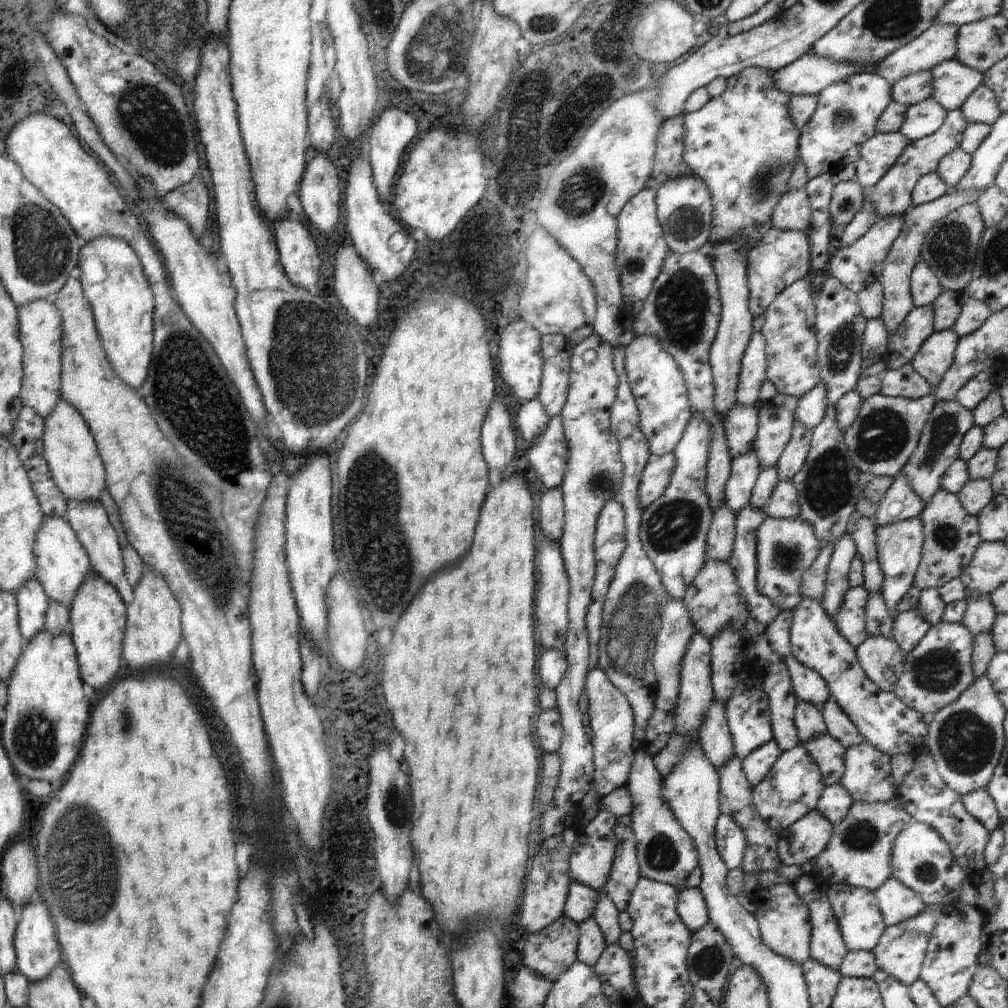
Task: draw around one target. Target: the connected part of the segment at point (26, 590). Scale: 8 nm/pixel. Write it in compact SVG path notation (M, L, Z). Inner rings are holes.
M38 579L24 582L24 586L15 593L19 627L22 636L28 641L38 630L45 630L45 616L50 599Z

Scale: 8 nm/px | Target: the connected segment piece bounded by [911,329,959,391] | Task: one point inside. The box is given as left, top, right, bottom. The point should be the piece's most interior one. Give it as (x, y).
(936, 354)

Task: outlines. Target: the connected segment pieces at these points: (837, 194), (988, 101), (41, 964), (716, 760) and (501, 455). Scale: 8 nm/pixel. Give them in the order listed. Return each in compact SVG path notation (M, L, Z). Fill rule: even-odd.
M844 181L834 186L829 202L831 222L845 227L853 220L857 207L864 202L862 187L855 181Z
M982 84L980 88L970 94L961 106L960 112L967 124L982 123L987 125L994 124L1001 114L996 94L986 84Z
M30 904L19 907L18 926L14 932L14 950L16 951L16 966L29 982L40 982L50 976L50 972L62 963L63 955L56 938L56 930L50 914L42 904Z
M713 700L706 710L702 728L698 730L698 742L708 762L718 770L728 758L734 756L732 736L725 715L725 706Z
M497 397L482 424L484 458L490 470L498 472L504 472L516 454L516 436L508 410L510 404L504 406Z

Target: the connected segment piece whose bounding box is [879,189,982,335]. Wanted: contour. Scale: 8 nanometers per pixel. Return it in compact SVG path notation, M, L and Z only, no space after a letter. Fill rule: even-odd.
M949 190L940 198L926 204L912 205L905 212L903 216L904 226L902 226L900 234L896 237L892 248L890 248L890 252L888 252L888 256L886 256L886 260L884 260L880 267L882 274L880 274L879 283L883 288L884 296L880 320L884 322L886 332L889 335L894 334L898 330L898 326L902 326L902 322L906 320L906 315L910 314L912 308L915 307L911 295L911 272L920 260L920 248L922 242L924 242L924 238L926 238L926 233L938 220L944 218L944 216L950 214L953 210L960 208L963 204L975 203L978 200L979 194L982 194L982 190Z

